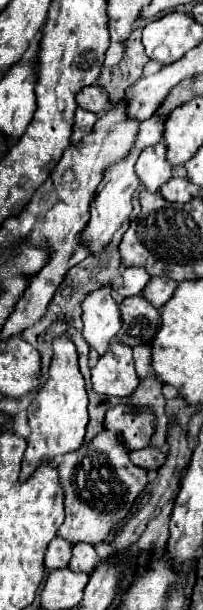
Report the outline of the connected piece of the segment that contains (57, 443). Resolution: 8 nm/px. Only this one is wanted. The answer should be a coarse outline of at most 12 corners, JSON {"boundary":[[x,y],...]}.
{"boundary":[[54,342],[28,406],[20,482],[84,444],[88,396],[76,346]]}

